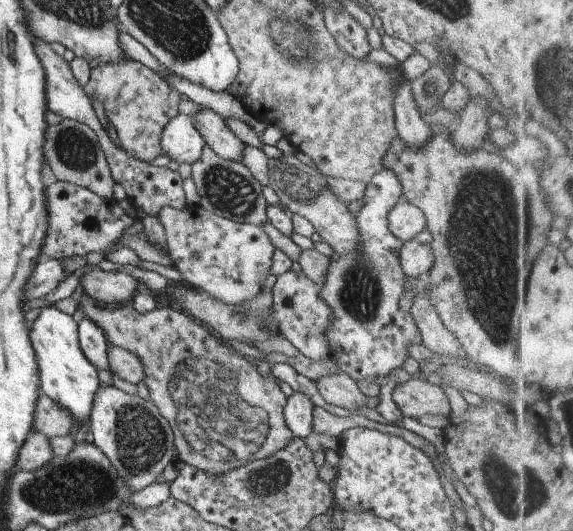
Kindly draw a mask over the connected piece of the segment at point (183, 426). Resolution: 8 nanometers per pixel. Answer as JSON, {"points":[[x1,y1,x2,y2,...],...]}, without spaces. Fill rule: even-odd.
{"points":[[85,293,80,296,76,307,85,318,100,327,109,346,123,348,139,358,144,369,142,381,150,400,170,423,178,463,210,474,222,474,253,458,273,455,292,438,284,422,282,411,286,398,277,385,279,380,271,373,268,377,261,377,252,359,237,355,219,339,209,335,201,322,171,305,139,313,133,309,131,302,115,306,99,305]]}

